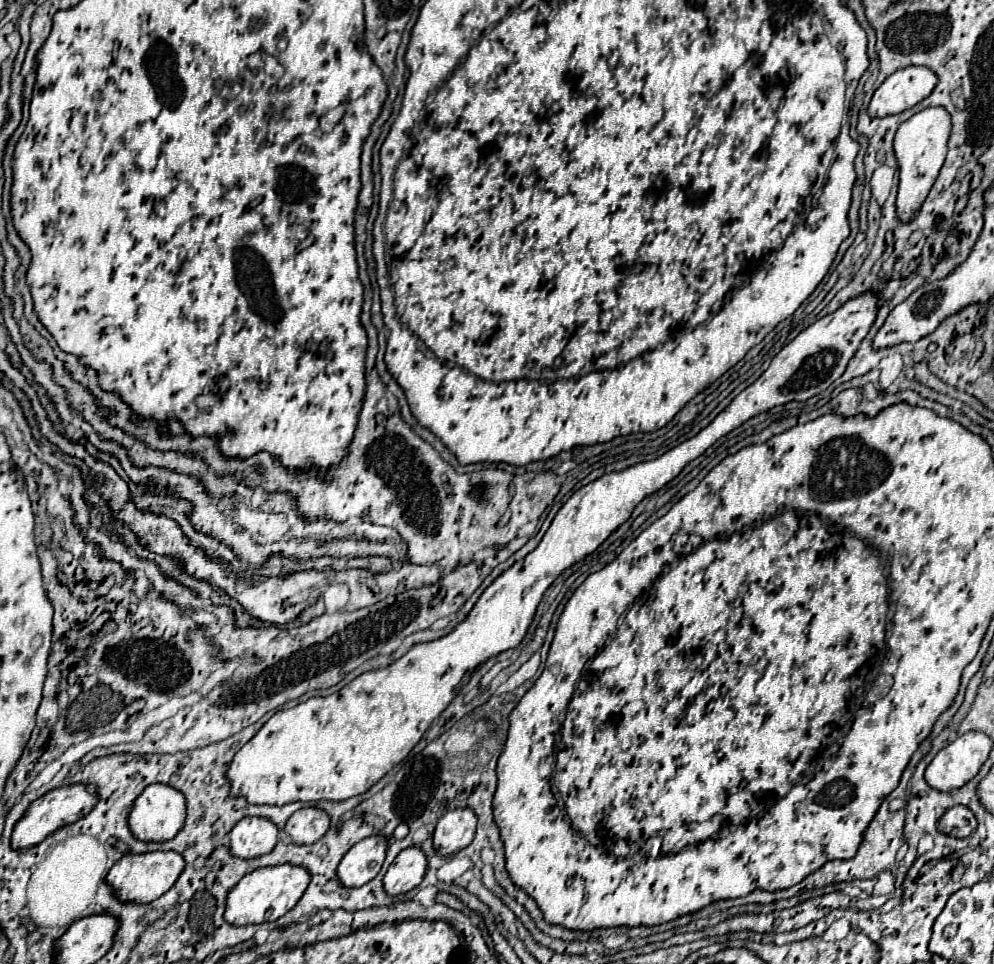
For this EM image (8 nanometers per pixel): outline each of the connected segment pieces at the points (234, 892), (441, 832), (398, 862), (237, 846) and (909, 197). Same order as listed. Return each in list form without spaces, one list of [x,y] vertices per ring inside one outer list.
[[[283,863],[273,867],[261,867],[251,873],[247,873],[231,891],[227,897],[227,909],[225,909],[225,921],[231,925],[247,925],[247,923],[265,923],[275,921],[281,915],[285,915],[289,909],[295,907],[295,903],[303,897],[307,885],[311,881],[311,875],[307,869]]]
[[[449,809],[445,815],[441,815],[433,833],[435,853],[441,857],[449,857],[467,847],[475,837],[475,825],[477,817],[471,809]]]
[[[407,847],[389,865],[383,885],[387,895],[401,895],[415,889],[427,871],[427,857],[419,847]]]
[[[243,817],[229,833],[229,849],[235,857],[253,859],[271,853],[279,841],[279,829],[265,817]]]
[[[927,107],[899,125],[893,143],[899,165],[899,191],[897,191],[899,221],[911,221],[911,217],[915,217],[915,213],[919,211],[919,205],[923,205],[945,161],[949,131],[951,131],[951,115],[943,107]]]

